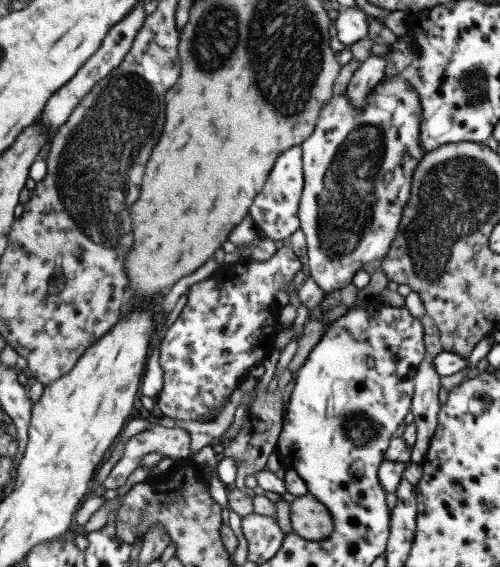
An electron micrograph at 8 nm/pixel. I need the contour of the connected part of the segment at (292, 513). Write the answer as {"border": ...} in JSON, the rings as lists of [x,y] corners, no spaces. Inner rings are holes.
{"border":[[[311,494],[296,497],[289,503],[290,532],[304,541],[320,541],[328,538],[332,519],[325,506]]]}

